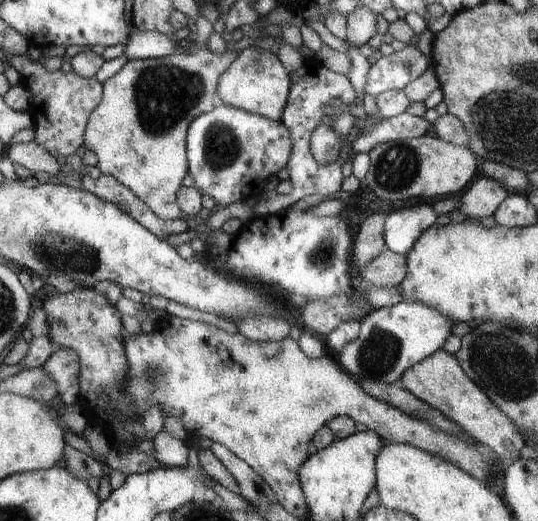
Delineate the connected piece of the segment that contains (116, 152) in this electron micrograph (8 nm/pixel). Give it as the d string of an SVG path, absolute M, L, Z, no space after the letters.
M230 45L218 54L204 48L192 52L171 54L160 58L127 60L125 64L102 84L98 106L90 113L81 150L88 150L97 157L95 173L112 176L125 186L146 208L162 220L182 219L185 216L176 204L175 194L180 181L187 173L185 136L191 120L210 110L216 103L218 77L238 56L241 45Z

